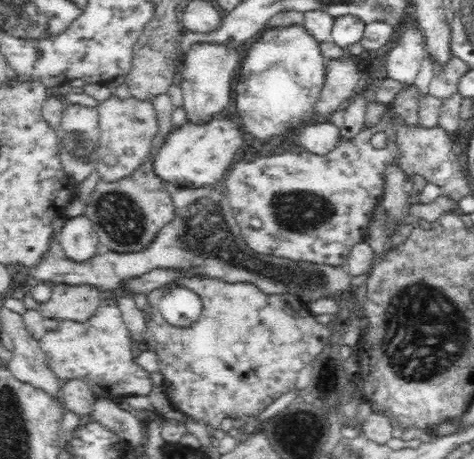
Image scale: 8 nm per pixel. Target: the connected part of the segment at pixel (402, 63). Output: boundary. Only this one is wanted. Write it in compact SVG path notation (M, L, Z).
M410 28L397 36L394 47L386 57L388 78L402 83L413 84L422 63L428 59L425 41L416 28Z

